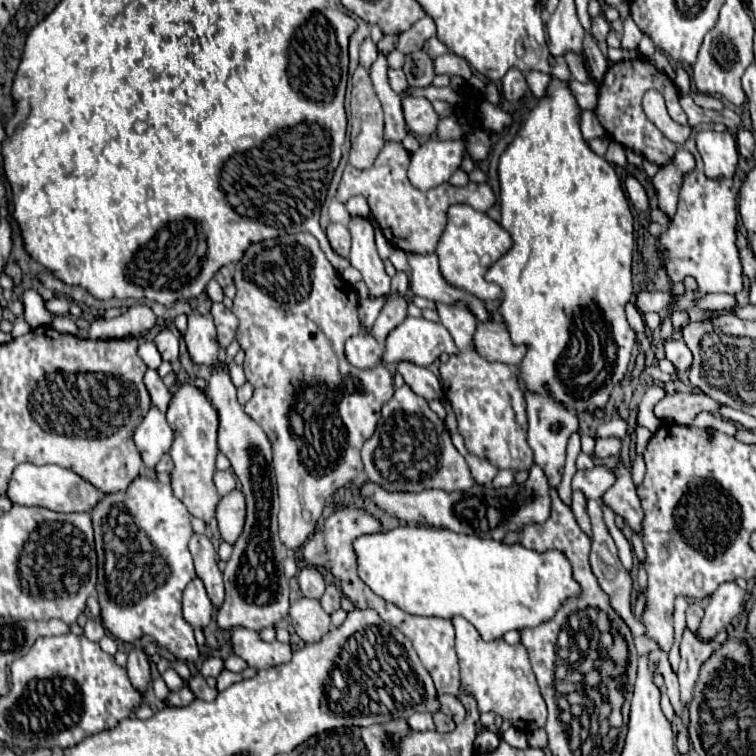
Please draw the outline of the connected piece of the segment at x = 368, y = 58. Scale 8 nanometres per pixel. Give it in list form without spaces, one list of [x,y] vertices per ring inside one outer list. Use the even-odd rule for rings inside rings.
[[[367,37],[367,39],[363,39],[363,43],[361,43],[361,49],[359,49],[359,63],[365,67],[365,69],[369,69],[369,65],[375,61],[375,57],[377,57],[377,47],[375,47],[375,43]]]

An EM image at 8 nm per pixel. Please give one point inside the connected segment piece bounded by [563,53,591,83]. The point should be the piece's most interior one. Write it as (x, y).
(575, 63)

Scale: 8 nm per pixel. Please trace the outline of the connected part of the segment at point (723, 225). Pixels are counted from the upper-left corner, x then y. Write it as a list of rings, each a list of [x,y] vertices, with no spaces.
[[[701,123],[693,127],[691,137],[681,145],[697,159],[697,167],[683,181],[679,191],[679,205],[673,221],[657,237],[657,247],[663,253],[663,267],[673,283],[681,283],[687,275],[697,279],[699,295],[729,293],[737,295],[743,289],[743,271],[739,251],[735,245],[737,225],[737,187],[733,179],[709,179],[703,175],[703,163],[695,147],[695,135],[699,131],[723,131],[721,123]]]

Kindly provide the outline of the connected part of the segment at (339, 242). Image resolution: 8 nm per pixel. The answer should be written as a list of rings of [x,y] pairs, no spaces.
[[[329,223],[327,229],[325,229],[329,241],[331,241],[331,247],[347,257],[349,255],[349,247],[351,247],[351,235],[349,235],[349,229],[343,225],[343,223]]]

